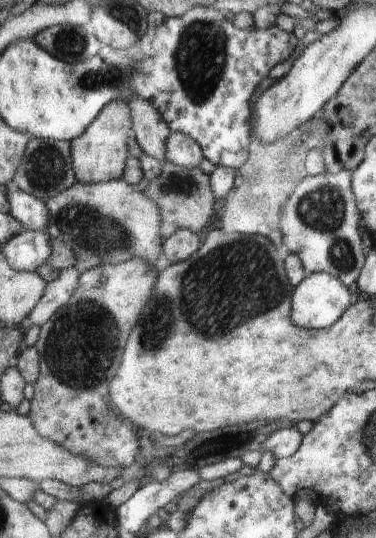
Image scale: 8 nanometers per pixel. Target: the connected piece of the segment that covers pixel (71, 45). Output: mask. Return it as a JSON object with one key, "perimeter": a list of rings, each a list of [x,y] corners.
{"perimeter":[[[67,24],[44,29],[33,41],[55,59],[70,64],[94,57],[102,46],[89,28]]]}

